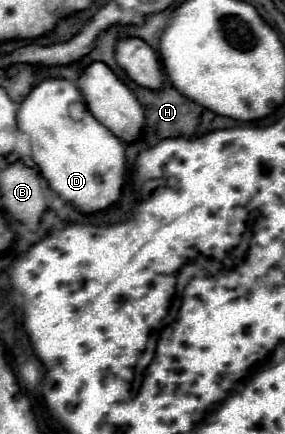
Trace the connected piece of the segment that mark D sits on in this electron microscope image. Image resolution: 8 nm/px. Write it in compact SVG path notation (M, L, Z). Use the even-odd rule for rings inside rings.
M46 78L26 96L18 110L18 128L30 136L32 160L48 186L82 214L108 210L122 198L126 180L124 144L88 112L70 80Z

